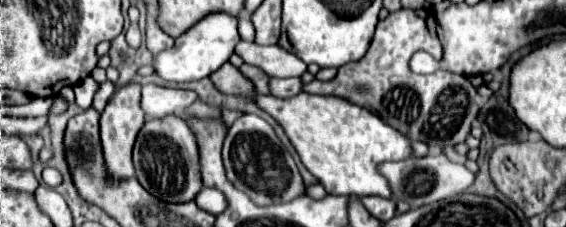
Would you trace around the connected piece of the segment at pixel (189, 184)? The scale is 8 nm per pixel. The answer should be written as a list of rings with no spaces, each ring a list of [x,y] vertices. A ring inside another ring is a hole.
[[[166,116],[144,122],[134,144],[134,168],[142,188],[146,188],[152,196],[164,202],[190,202],[204,188],[196,136],[188,128],[188,124],[178,116]]]

